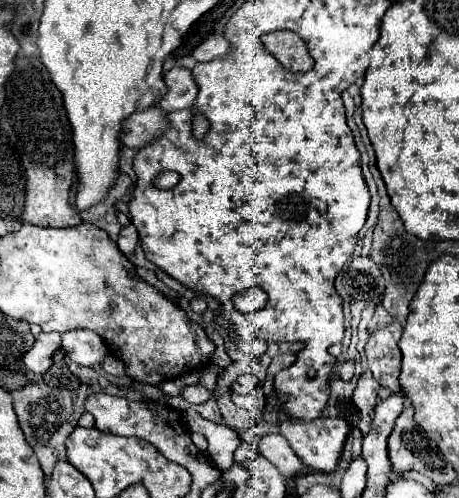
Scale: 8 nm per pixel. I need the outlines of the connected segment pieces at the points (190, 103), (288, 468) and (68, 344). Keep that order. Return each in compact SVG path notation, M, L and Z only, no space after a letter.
M173 67L163 77L165 77L165 83L167 83L169 91L163 97L163 101L159 101L159 107L167 113L181 111L181 109L187 109L187 107L193 109L199 89L197 89L197 83L191 75L191 69Z
M279 433L265 435L259 443L259 451L287 479L293 479L305 471L305 465L301 463L301 459L295 455L295 451L291 451L287 439L283 439L283 435L279 435Z
M75 329L69 333L63 333L63 349L71 357L71 361L87 367L101 365L107 357L109 349L101 335L87 331L87 329Z

